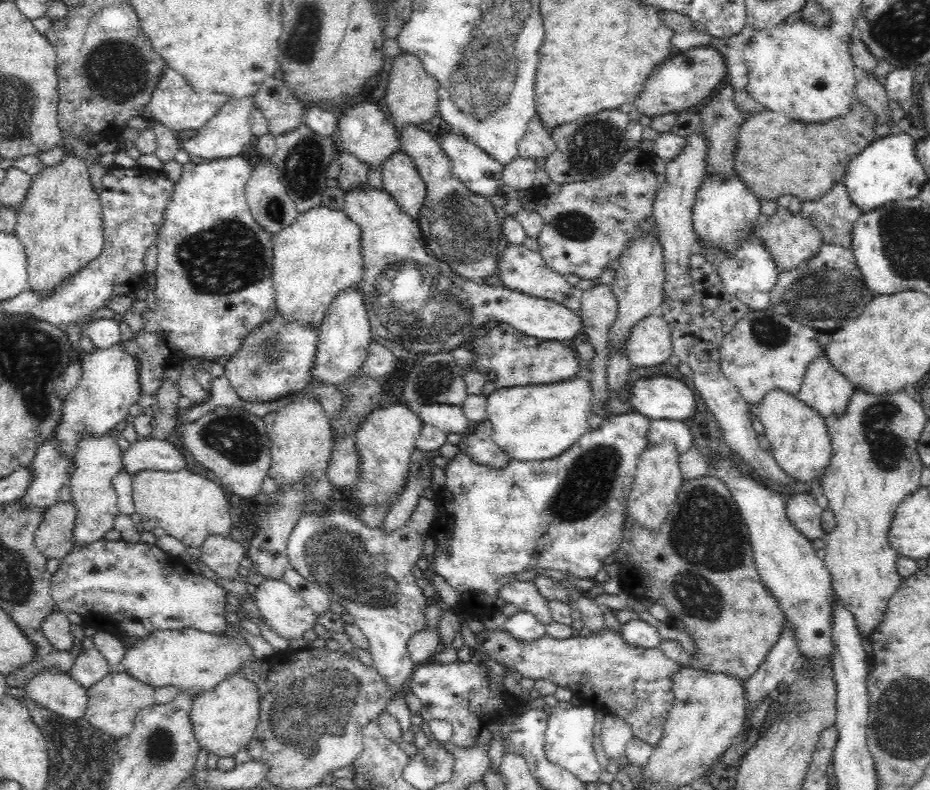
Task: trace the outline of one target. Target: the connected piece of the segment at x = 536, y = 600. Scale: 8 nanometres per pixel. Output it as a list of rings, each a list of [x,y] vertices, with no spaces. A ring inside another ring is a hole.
[[[518,581],[506,584],[500,588],[498,595],[506,602],[515,604],[520,611],[528,612],[540,621],[540,624],[550,624],[553,621],[549,600],[540,593],[533,581]]]

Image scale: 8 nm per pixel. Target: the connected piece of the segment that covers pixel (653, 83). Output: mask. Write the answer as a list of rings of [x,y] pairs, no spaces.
[[[692,48],[677,52],[651,72],[650,78],[643,84],[642,92],[635,98],[634,108],[649,117],[686,112],[692,106],[705,102],[713,93],[712,89],[725,79],[723,56],[715,48]]]

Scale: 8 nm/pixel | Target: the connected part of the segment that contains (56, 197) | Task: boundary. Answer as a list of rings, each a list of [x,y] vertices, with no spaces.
[[[72,154],[68,155],[70,155],[70,158],[64,158],[64,162],[53,165],[52,168],[44,168],[39,174],[33,176],[32,186],[30,186],[28,194],[26,194],[26,197],[24,198],[24,202],[22,202],[22,205],[17,210],[15,235],[23,244],[28,259],[27,273],[29,276],[29,289],[32,292],[38,293],[39,296],[50,296],[52,292],[56,292],[56,288],[60,288],[60,284],[64,284],[64,282],[70,280],[72,276],[76,276],[76,272],[80,272],[85,265],[87,265],[89,262],[92,262],[92,260],[94,260],[94,258],[100,254],[100,251],[103,248],[103,224],[102,219],[100,218],[100,204],[98,204],[98,198],[96,198],[96,195],[98,195],[98,190],[97,192],[94,192],[94,190],[90,188],[88,172],[86,172],[86,166],[84,166],[82,160],[76,160],[76,158],[72,158]]]

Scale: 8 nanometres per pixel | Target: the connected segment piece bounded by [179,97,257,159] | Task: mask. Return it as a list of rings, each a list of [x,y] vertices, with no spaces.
[[[242,97],[239,99],[228,99],[227,103],[218,111],[218,114],[202,128],[197,136],[184,139],[179,145],[190,155],[200,158],[227,159],[238,157],[244,146],[250,142],[249,120],[252,112],[256,110],[257,104],[253,97]]]

